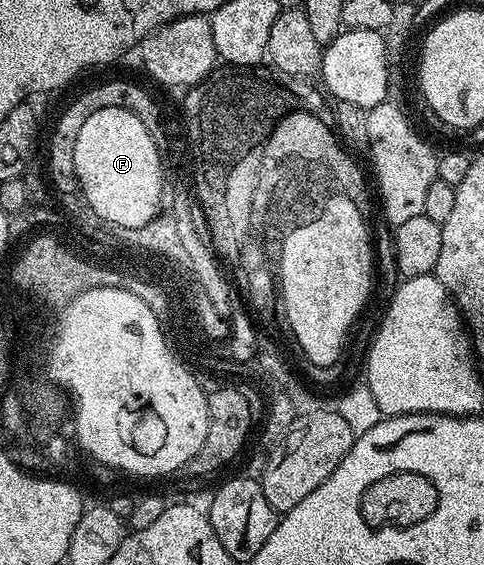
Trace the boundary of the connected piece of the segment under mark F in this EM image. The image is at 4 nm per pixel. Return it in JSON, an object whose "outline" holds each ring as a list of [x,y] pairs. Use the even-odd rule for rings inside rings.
{"outline":[[[104,108],[94,112],[78,132],[74,145],[75,181],[80,182],[83,201],[102,220],[136,228],[153,217],[162,205],[160,193],[165,171],[160,168],[157,140],[149,123],[126,108]]]}

